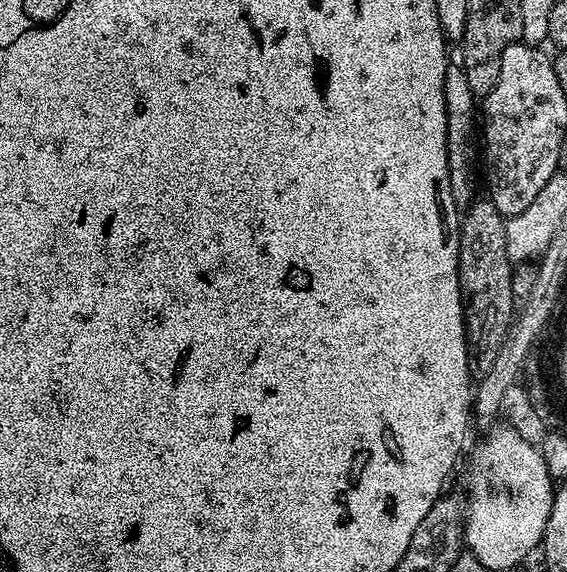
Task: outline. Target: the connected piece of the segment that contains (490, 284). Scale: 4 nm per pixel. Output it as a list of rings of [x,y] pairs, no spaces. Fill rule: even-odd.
[[[480,197],[467,204],[460,225],[460,300],[464,306],[464,337],[468,340],[468,369],[473,380],[490,373],[490,365],[494,365],[494,357],[498,357],[498,349],[502,349],[509,330],[514,322],[514,304],[511,293],[511,279],[514,264],[506,253],[506,219],[498,213],[491,198]]]

